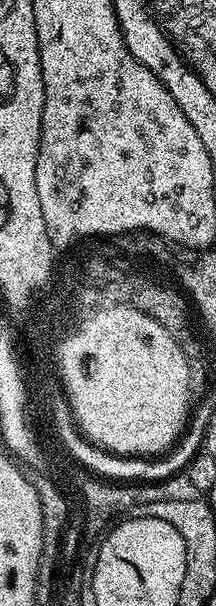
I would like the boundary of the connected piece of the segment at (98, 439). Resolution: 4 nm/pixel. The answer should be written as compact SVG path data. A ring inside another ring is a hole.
M113 304L109 307L98 307L91 313L78 328L70 327L61 337L59 346L59 366L61 367L61 382L64 387L65 395L69 398L69 404L73 407L73 418L77 421L78 428L87 437L90 444L95 444L99 448L105 449L126 458L149 458L152 452L155 454L163 453L164 444L169 444L169 439L179 432L179 426L190 415L191 399L189 376L185 373L185 363L179 362L177 348L171 346L171 341L164 337L162 325L155 318L151 318L143 310L135 309L131 305Z

